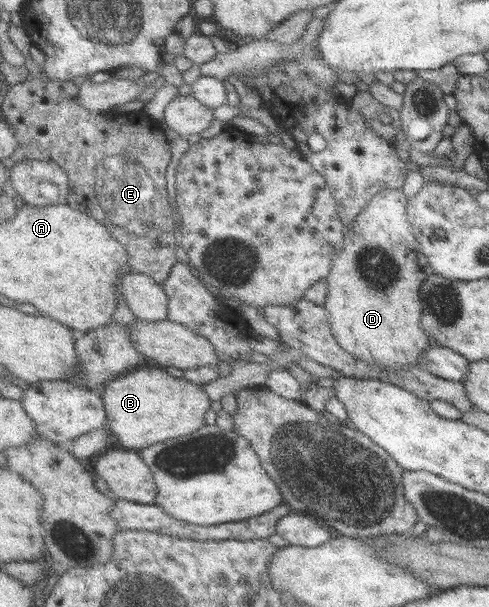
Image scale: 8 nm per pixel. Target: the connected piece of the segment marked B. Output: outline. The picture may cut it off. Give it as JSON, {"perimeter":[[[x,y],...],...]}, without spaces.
{"perimeter":[[[148,364],[116,377],[100,389],[108,412],[108,430],[126,450],[141,451],[168,439],[193,434],[206,426],[210,397],[202,385],[172,377],[163,367]]]}

